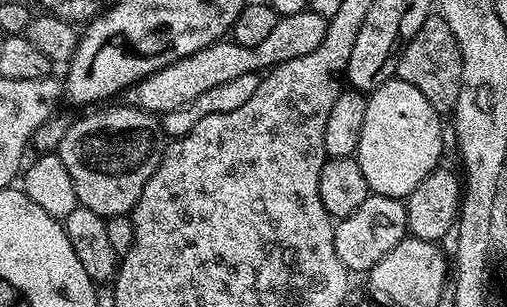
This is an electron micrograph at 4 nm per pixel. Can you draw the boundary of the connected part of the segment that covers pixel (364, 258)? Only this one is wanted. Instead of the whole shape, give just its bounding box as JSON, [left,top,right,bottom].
[335,194,408,274]

